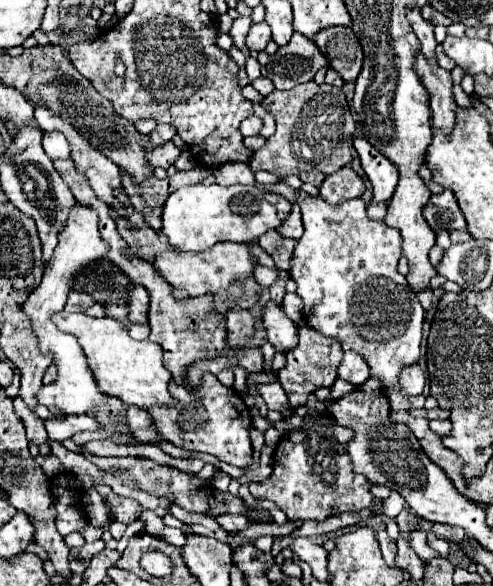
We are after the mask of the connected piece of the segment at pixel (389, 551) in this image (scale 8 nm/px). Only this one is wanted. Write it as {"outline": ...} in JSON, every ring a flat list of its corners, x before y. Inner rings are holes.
{"outline":[[379,532,379,534,377,534,377,542,379,542,379,548,381,548,381,552,383,552,385,562,387,562,389,566,393,566,393,568,399,568,399,566,395,564,395,556,397,556,397,544,395,544,393,540,389,540,387,532]]}

